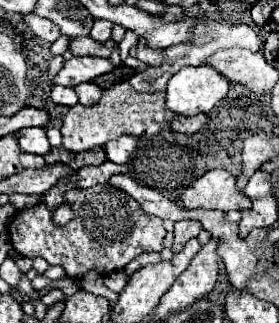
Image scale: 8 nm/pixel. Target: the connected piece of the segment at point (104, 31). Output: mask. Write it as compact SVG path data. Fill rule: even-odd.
M95 20L89 36L91 36L93 40L97 40L97 42L105 42L105 40L111 38L111 26L113 26L113 24L107 22L107 20Z

